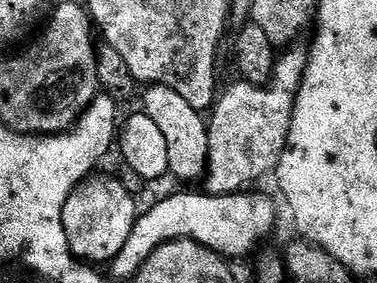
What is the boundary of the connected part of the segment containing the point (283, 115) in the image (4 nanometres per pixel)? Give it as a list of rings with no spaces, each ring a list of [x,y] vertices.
[[[292,45],[287,48],[276,60],[276,72],[272,80],[263,85],[258,83],[245,83],[236,81],[228,92],[217,98],[210,111],[208,125],[208,169],[204,173],[202,187],[210,195],[230,195],[247,192],[252,187],[251,183],[259,181],[263,175],[271,176],[276,166],[280,163],[282,153],[288,144],[290,121],[294,117],[296,94],[304,80],[308,68],[309,52]]]

